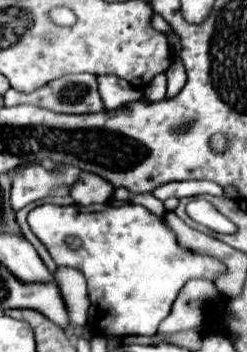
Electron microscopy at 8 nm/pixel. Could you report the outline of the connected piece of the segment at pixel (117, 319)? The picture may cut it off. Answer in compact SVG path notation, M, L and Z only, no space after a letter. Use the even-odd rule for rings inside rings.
M129 202L123 206L91 206L89 210L77 204L43 204L29 212L27 222L57 266L73 266L83 272L93 306L87 326L93 326L89 328L91 334L99 336L155 336L187 280L215 280L225 270L211 256L181 248L163 218ZM71 236L81 238L81 246L75 250L67 244Z

